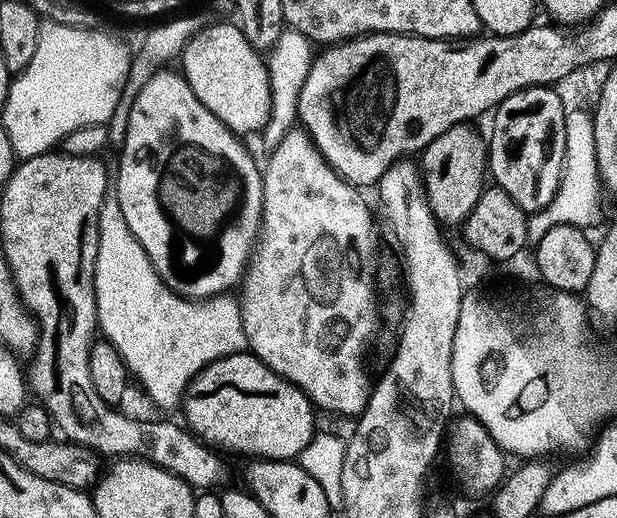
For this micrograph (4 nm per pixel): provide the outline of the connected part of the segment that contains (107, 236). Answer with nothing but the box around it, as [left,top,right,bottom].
[95,194,248,408]

